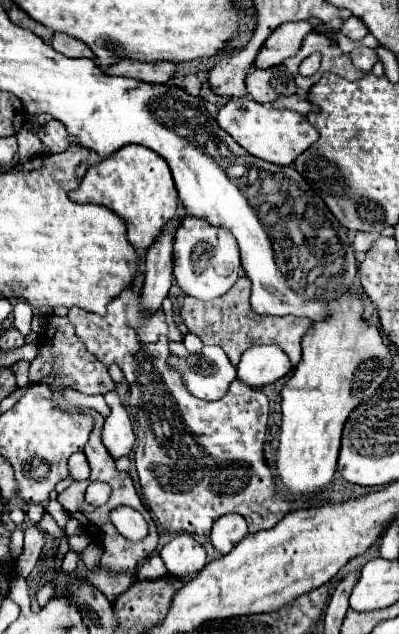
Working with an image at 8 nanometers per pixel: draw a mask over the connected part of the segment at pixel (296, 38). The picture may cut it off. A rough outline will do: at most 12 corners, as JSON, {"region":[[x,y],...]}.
{"region":[[307,21],[277,27],[263,43],[255,67],[283,63],[313,31]]}

